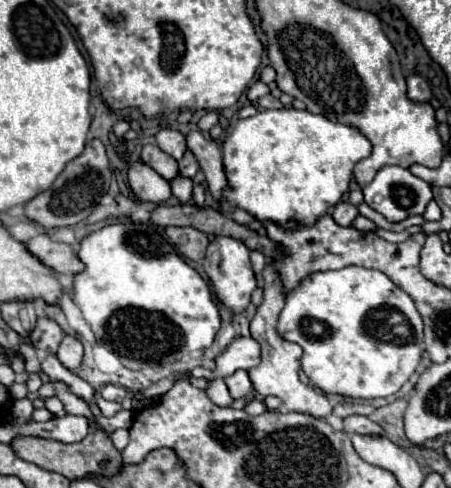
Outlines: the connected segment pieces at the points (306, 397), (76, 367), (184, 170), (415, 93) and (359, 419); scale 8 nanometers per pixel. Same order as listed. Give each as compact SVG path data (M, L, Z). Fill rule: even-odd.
M266 262L264 266L264 300L262 304L258 306L258 312L256 316L252 318L250 322L250 332L252 332L252 338L260 342L262 346L262 362L248 370L250 374L250 380L254 384L254 390L262 396L276 396L282 400L284 408L290 410L290 412L300 412L300 414L310 414L314 418L326 418L332 414L332 404L328 402L326 396L318 396L318 392L312 388L312 386L306 386L300 382L298 378L298 364L300 364L300 356L302 356L302 348L294 342L286 342L278 332L276 332L276 320L280 316L280 310L284 308L284 286L280 282L280 276L276 272L276 268Z
M64 336L62 344L60 344L60 350L58 350L58 360L72 372L80 372L80 364L82 364L82 356L84 356L84 350L82 350L82 342L78 338L72 338L72 336Z
M190 150L184 152L184 156L182 156L182 160L180 160L178 164L180 164L180 174L182 174L184 178L194 178L194 174L196 174L198 168L200 168L196 156L194 156Z
M408 74L406 82L408 82L408 98L410 100L414 100L414 102L430 102L434 98L432 90L430 90L430 84L420 74Z
M348 416L344 420L344 432L348 432L348 434L366 434L366 436L384 436L382 426L372 422L366 416Z

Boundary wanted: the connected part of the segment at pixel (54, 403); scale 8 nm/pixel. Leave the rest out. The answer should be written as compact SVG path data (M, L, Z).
M49 397L49 398L43 398L45 408L49 410L52 414L63 417L67 413L64 410L64 406L61 403L61 401L57 397Z

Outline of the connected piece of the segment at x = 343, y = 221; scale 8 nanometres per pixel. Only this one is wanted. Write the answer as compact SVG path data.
M340 202L334 206L334 212L332 212L332 218L336 224L340 226L350 226L352 220L358 216L358 208L352 206L350 202Z

